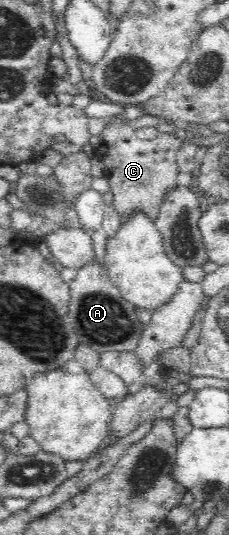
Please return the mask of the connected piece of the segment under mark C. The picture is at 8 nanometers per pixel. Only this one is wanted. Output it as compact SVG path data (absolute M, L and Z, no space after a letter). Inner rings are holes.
M144 115L136 121L117 120L106 125L99 135L101 144L97 147L95 157L105 165L103 176L107 177L110 183L110 191L113 193L112 208L120 216L121 224L137 211L155 220L159 216L164 194L177 185L179 170L176 153L184 141L175 132L160 132L152 140L138 138L135 130L147 126L158 126L158 118Z

